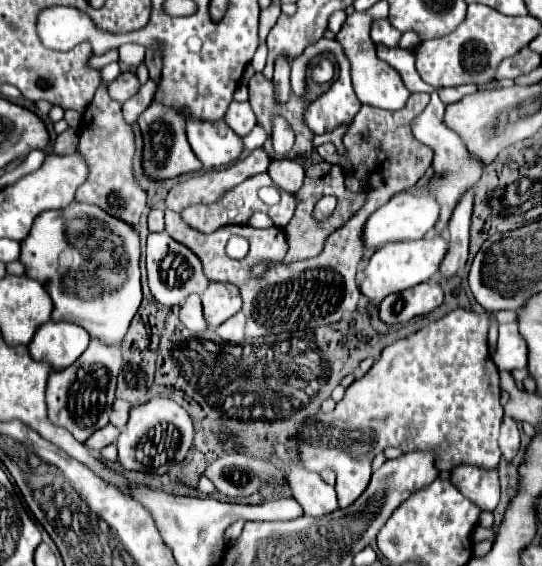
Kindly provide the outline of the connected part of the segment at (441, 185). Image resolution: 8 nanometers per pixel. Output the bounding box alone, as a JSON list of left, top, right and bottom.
[413,92,483,236]

